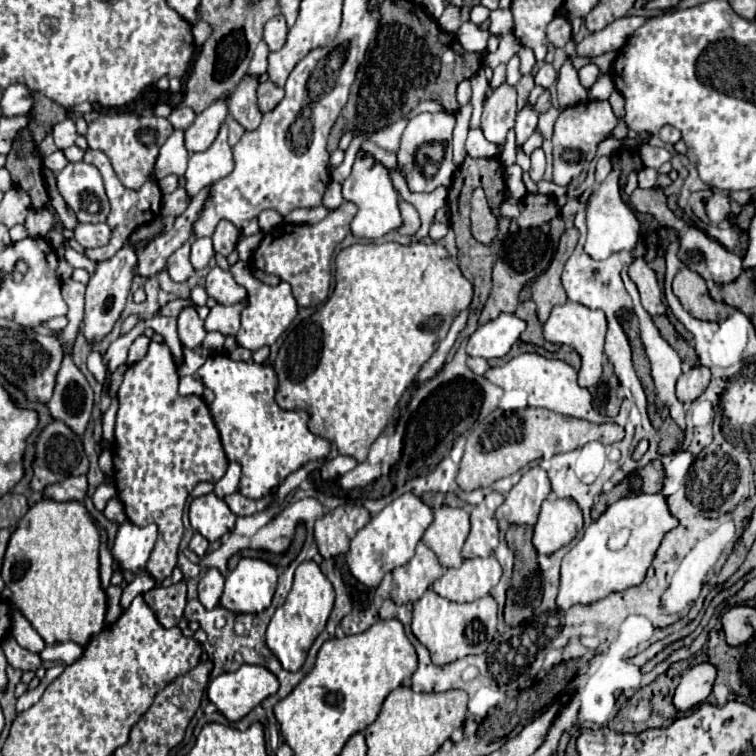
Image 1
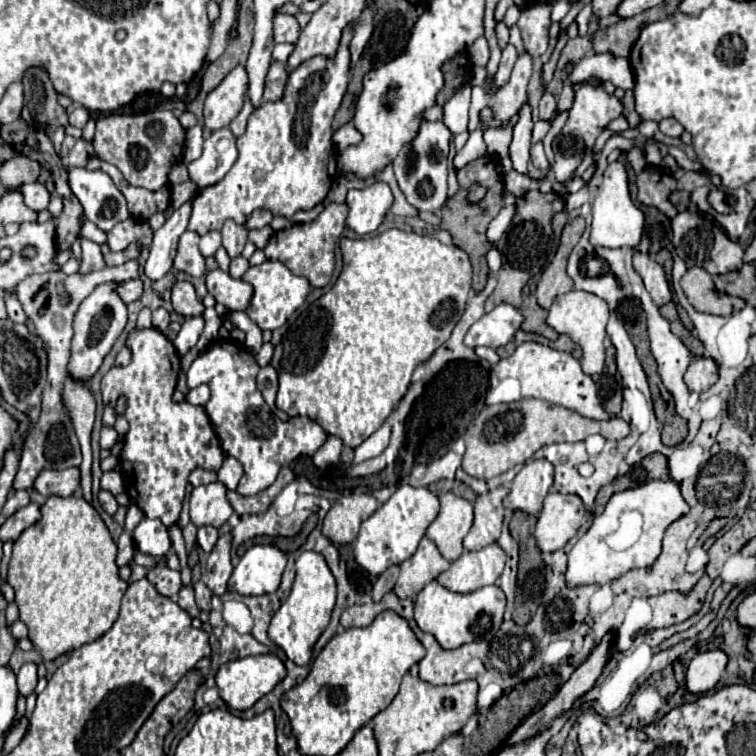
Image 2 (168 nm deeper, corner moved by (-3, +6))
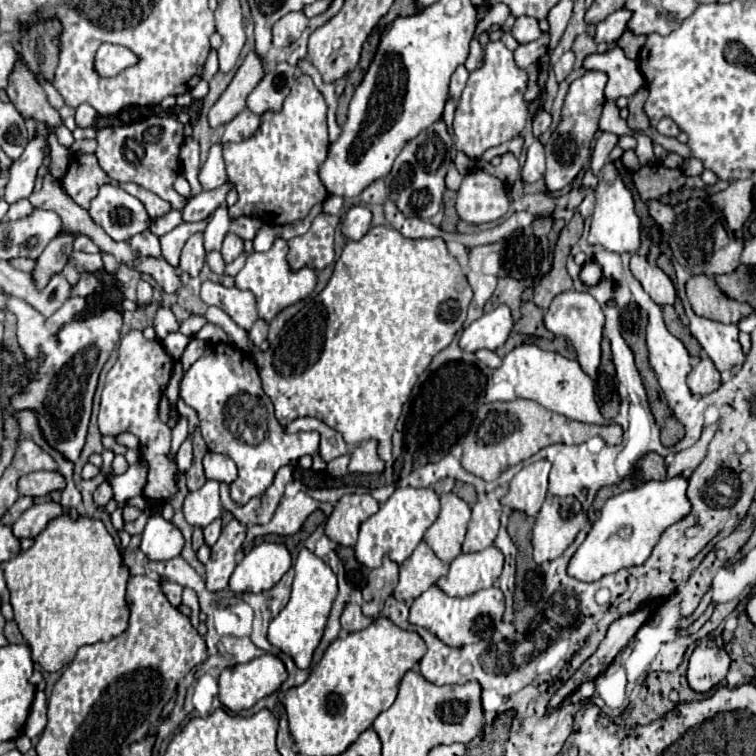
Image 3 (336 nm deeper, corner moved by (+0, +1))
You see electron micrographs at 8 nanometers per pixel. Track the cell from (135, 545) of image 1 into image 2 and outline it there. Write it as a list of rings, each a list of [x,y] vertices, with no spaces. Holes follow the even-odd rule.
[[[144,518],[136,526],[134,542],[136,542],[138,550],[142,550],[154,558],[162,558],[172,550],[172,540],[168,536],[168,528],[162,522],[150,520],[150,518]]]

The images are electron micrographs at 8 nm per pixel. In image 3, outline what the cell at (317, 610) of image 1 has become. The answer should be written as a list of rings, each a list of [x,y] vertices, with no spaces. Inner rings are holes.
[[[301,549],[295,565],[295,579],[291,589],[291,599],[285,609],[269,625],[269,643],[289,655],[299,669],[309,669],[313,651],[323,637],[323,629],[331,611],[331,605],[337,595],[337,577],[317,555],[307,549]]]

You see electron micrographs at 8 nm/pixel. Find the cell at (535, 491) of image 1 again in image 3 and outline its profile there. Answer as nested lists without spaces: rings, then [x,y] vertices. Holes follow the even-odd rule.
[[[541,459],[525,465],[511,481],[509,493],[501,499],[503,507],[523,511],[527,515],[537,515],[547,493],[547,475],[551,463]]]

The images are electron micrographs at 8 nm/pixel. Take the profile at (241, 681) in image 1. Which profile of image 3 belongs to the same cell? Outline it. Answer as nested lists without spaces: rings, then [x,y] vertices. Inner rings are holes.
[[[261,655],[249,663],[223,669],[223,673],[219,677],[219,701],[229,711],[239,713],[243,709],[251,709],[259,699],[275,693],[285,679],[287,679],[287,671],[285,671],[285,665],[281,663],[281,659],[275,655]]]

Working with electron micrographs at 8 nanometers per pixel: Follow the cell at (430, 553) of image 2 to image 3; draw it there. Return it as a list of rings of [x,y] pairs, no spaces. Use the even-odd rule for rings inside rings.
[[[421,541],[413,555],[399,565],[399,583],[393,591],[393,597],[411,605],[415,597],[435,585],[439,577],[447,575],[447,571],[449,565],[443,563],[425,541]]]

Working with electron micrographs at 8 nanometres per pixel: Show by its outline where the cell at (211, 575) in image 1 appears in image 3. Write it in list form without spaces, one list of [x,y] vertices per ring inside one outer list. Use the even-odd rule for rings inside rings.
[[[233,519],[221,533],[219,541],[211,547],[211,557],[205,563],[207,567],[207,589],[223,591],[229,585],[229,577],[235,569],[235,553],[245,539],[245,525]]]

